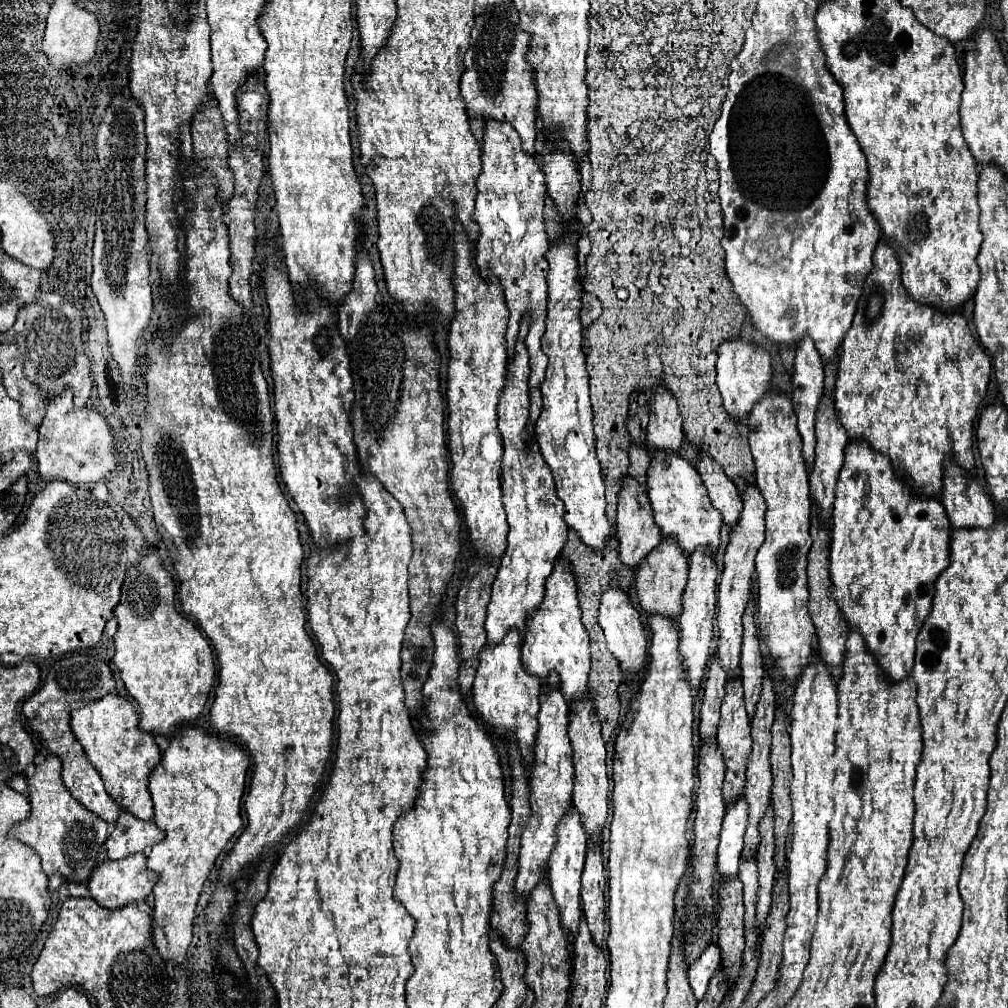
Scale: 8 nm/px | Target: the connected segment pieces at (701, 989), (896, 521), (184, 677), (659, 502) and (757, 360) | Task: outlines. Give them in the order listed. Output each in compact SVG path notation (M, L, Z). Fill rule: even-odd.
M713 943L707 947L707 951L703 951L703 955L689 969L689 985L695 993L695 999L701 1001L705 997L707 985L719 967L721 967L721 949L717 943Z
M849 443L847 451L845 451L845 463L843 469L839 473L837 479L837 489L835 489L835 505L833 505L833 531L831 531L831 595L835 595L835 603L843 615L843 619L847 621L847 625L851 629L857 629L867 645L867 651L877 659L879 669L883 671L883 675L887 679L891 679L891 683L903 681L909 671L913 669L915 663L915 639L923 627L923 621L929 617L931 609L933 609L933 595L935 595L935 581L941 575L941 571L949 565L949 545L951 545L951 525L947 519L947 513L943 511L941 501L937 499L921 499L921 497L913 497L911 491L895 477L895 473L891 471L891 461L885 455L879 455L877 451L871 451L871 447L867 447L867 443Z
M143 551L141 561L127 569L127 577L121 591L121 601L115 607L115 617L119 621L115 633L115 657L113 663L121 673L129 695L141 707L139 729L155 735L173 737L175 731L199 717L207 703L207 695L213 689L216 679L214 653L209 641L203 637L191 619L185 619L175 609L175 583L171 575L163 569L161 559L155 551Z
M657 453L651 459L647 487L649 487L653 517L657 527L661 529L661 537L675 541L687 557L691 557L697 547L705 545L709 549L707 555L713 559L719 549L721 513L711 505L707 489L703 487L699 473L689 465L689 461L685 461L679 455L665 457L663 453Z
M731 339L719 347L717 359L717 385L723 397L723 409L727 411L729 419L743 419L749 417L753 405L761 401L771 383L771 357L765 349L745 341L745 339Z

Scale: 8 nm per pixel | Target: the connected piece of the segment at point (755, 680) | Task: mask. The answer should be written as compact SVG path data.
M749 601L749 607L743 615L745 633L743 633L743 649L741 649L741 681L743 681L743 691L745 691L747 715L755 715L755 707L761 695L761 685L763 685L763 675L765 675L753 611L755 611L755 605L753 601Z

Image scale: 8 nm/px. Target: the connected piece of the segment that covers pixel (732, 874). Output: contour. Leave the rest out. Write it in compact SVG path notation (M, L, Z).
M739 799L735 805L727 807L721 843L719 843L719 875L721 879L735 879L739 873L739 859L743 849L743 831L747 827L747 803Z

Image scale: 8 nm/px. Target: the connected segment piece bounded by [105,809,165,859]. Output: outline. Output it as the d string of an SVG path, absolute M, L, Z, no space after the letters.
M123 809L115 823L113 833L105 841L105 847L109 859L123 859L131 853L149 849L163 837L165 831L161 831L153 821L143 821Z

